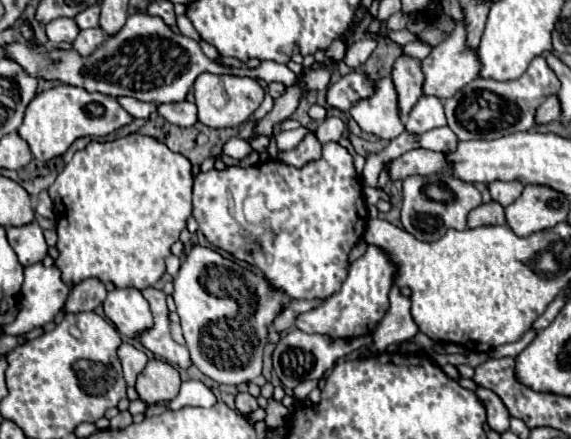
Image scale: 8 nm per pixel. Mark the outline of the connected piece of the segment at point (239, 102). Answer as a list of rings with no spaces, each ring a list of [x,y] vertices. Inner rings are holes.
[[[201,73],[195,79],[193,93],[195,93],[195,105],[199,109],[197,119],[207,127],[237,127],[245,123],[261,105],[263,95],[265,95],[263,87],[255,79],[239,77],[231,73],[223,73],[223,75]]]

